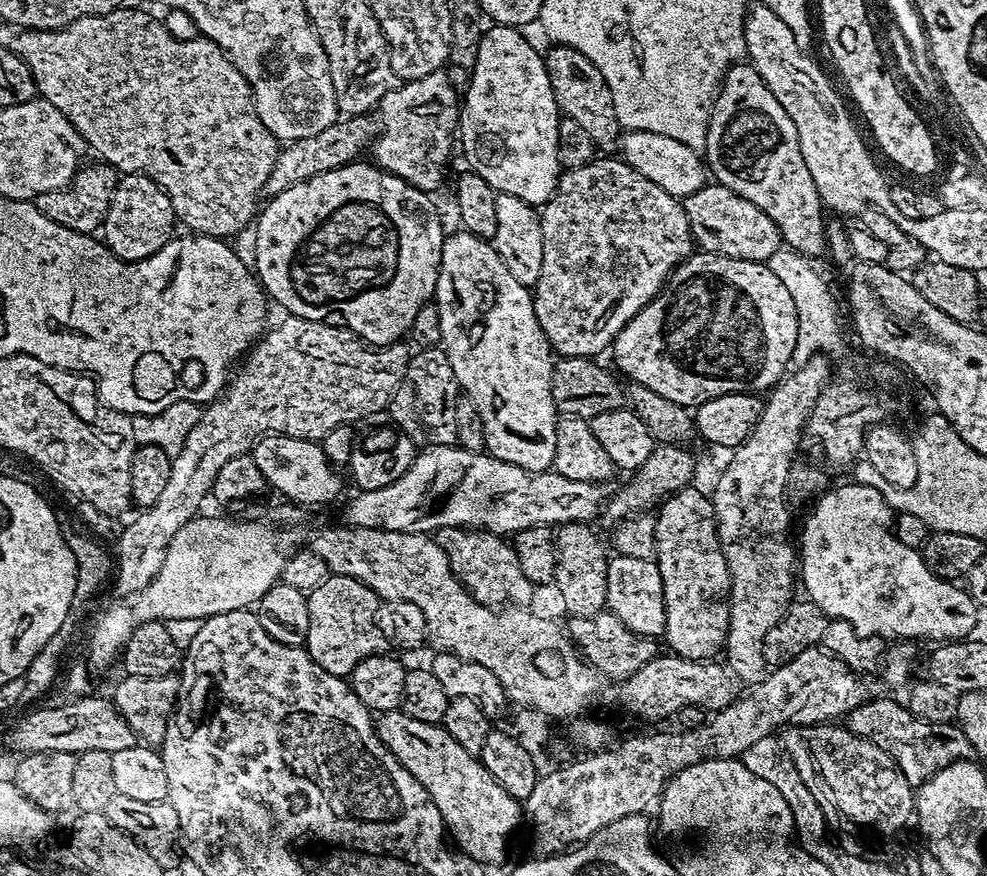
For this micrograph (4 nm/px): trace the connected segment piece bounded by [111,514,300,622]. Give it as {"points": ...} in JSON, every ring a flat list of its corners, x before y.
{"points":[[198,514,170,542,162,570,142,591,136,593,127,602,111,605,115,612,166,612,166,622,174,618,198,618,205,621,209,616,222,614,239,608,251,609,259,604,262,594,270,590,280,580,282,570,288,561,290,550,297,547,300,536,296,532,279,532,279,527,268,522,241,522,223,520,220,516]]}

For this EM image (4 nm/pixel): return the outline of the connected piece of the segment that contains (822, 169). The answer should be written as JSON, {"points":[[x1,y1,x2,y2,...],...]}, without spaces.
{"points":[[763,2,749,3,744,18,744,50,753,68,766,82,766,86,782,102,782,110,790,114,794,130,798,130,798,142,802,158,806,158,806,170,814,178,814,186,820,195,821,205,836,212,854,214,854,194,864,190,864,184,878,184,881,165,872,161,852,116,845,97,836,93,828,76,808,57,809,53,794,42,794,34,782,18,774,14]]}

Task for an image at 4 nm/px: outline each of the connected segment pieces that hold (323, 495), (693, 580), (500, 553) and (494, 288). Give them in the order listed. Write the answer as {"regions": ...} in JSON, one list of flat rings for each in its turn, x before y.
{"regions":[[[264,434,251,445,250,455,262,470,265,485,277,488,285,501,296,506,304,504,328,504,340,492,340,476,326,458,323,447,317,441,293,436]],[[693,486,683,488,659,505,656,517,656,554,654,561,660,568,664,583,666,626,664,636,673,653,684,660,708,662,716,651,725,647,728,639,729,575,726,558,719,544,717,518,711,499]],[[446,526,434,532,434,539,442,554,446,554,446,562,456,579,475,600,493,602,531,598,534,585,528,581,526,574,522,574,516,549,503,535,487,532,483,528]],[[463,230,445,235,434,303,442,322,440,344,467,399,484,396,484,412,557,412,552,401,554,353,538,326,532,292,506,270,491,242]]]}

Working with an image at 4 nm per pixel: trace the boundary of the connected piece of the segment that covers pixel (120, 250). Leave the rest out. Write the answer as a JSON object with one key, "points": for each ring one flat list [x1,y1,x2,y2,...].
{"points":[[124,174,112,191,110,210,102,225,102,240,120,260,145,260,173,239,172,227,177,227,177,224,176,211,170,198,150,177]]}

